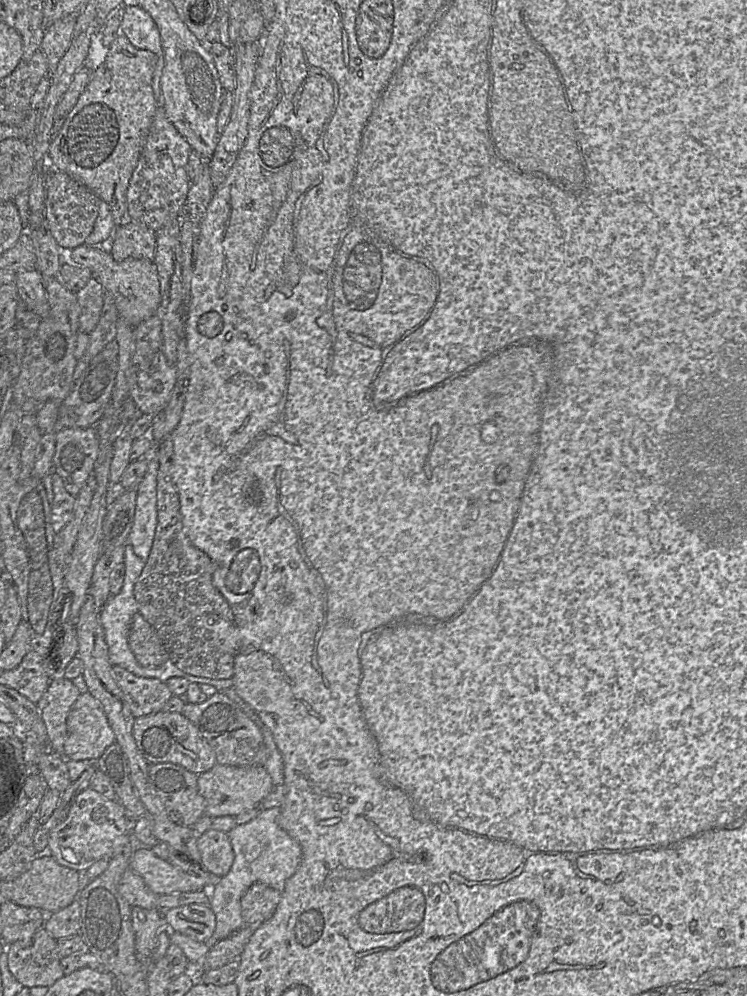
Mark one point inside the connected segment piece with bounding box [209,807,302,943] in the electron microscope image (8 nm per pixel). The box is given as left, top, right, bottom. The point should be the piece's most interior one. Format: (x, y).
(264, 853)

